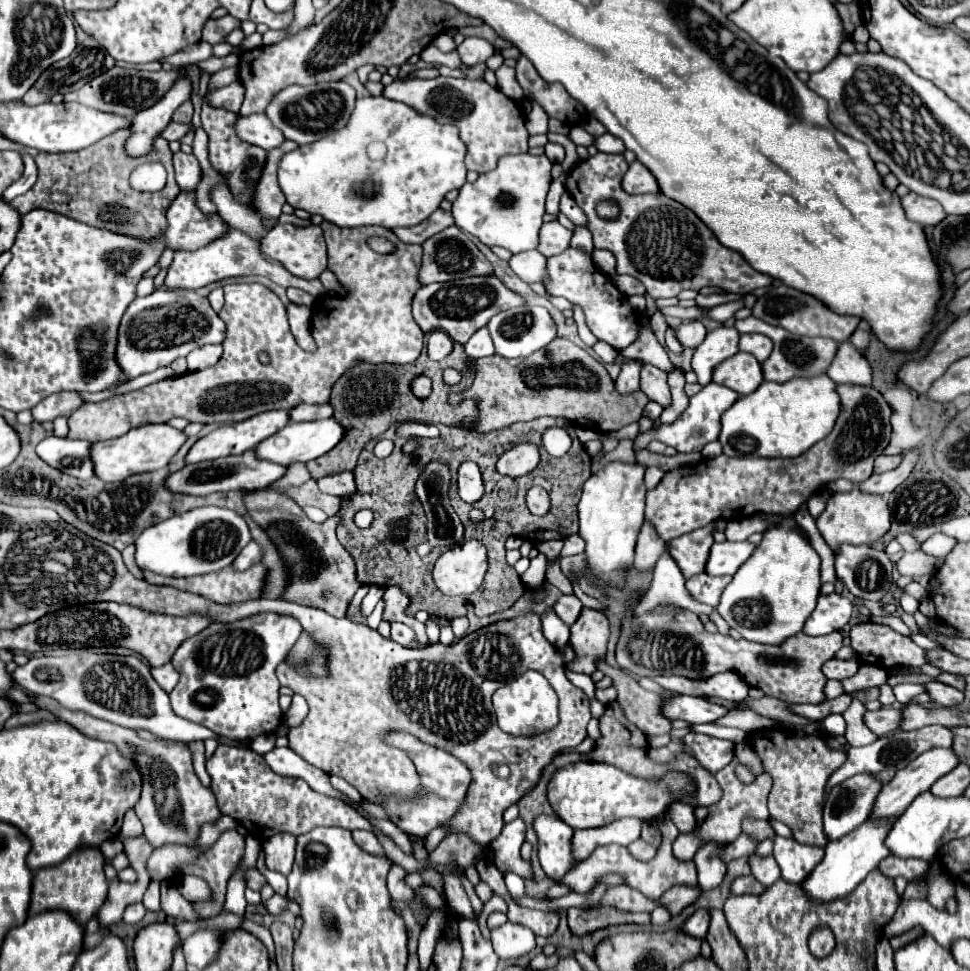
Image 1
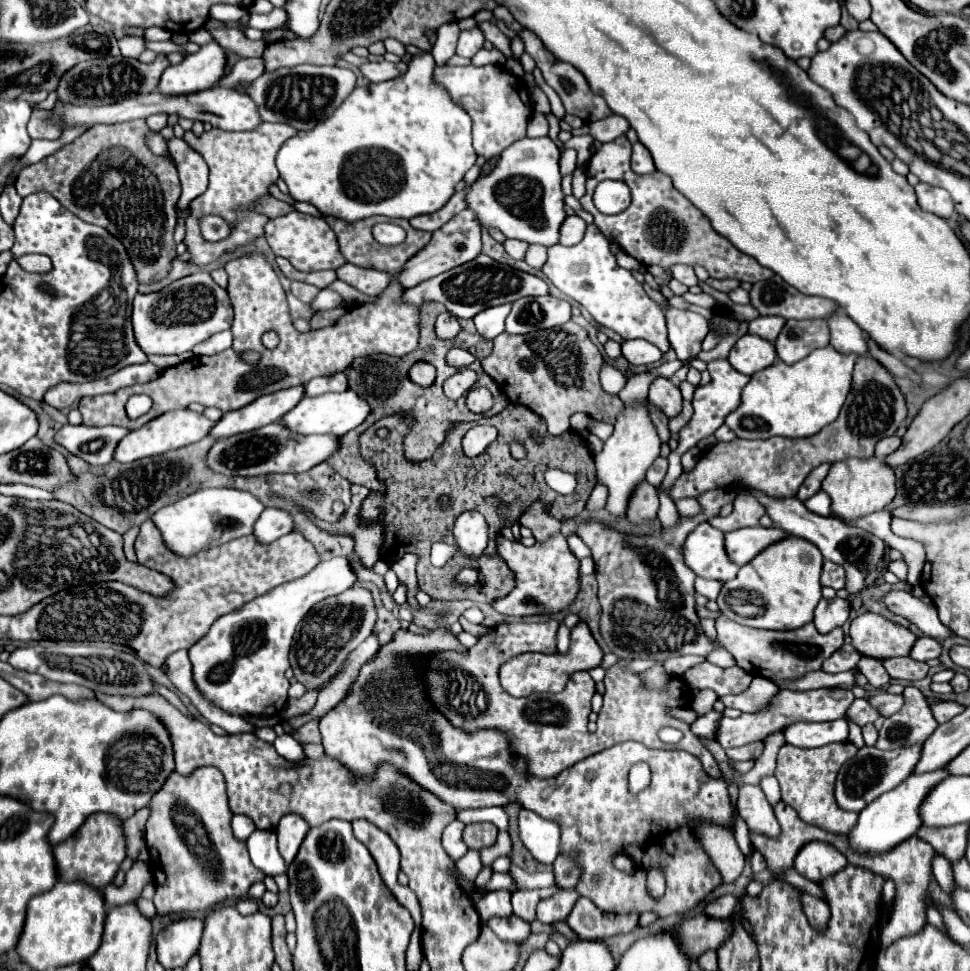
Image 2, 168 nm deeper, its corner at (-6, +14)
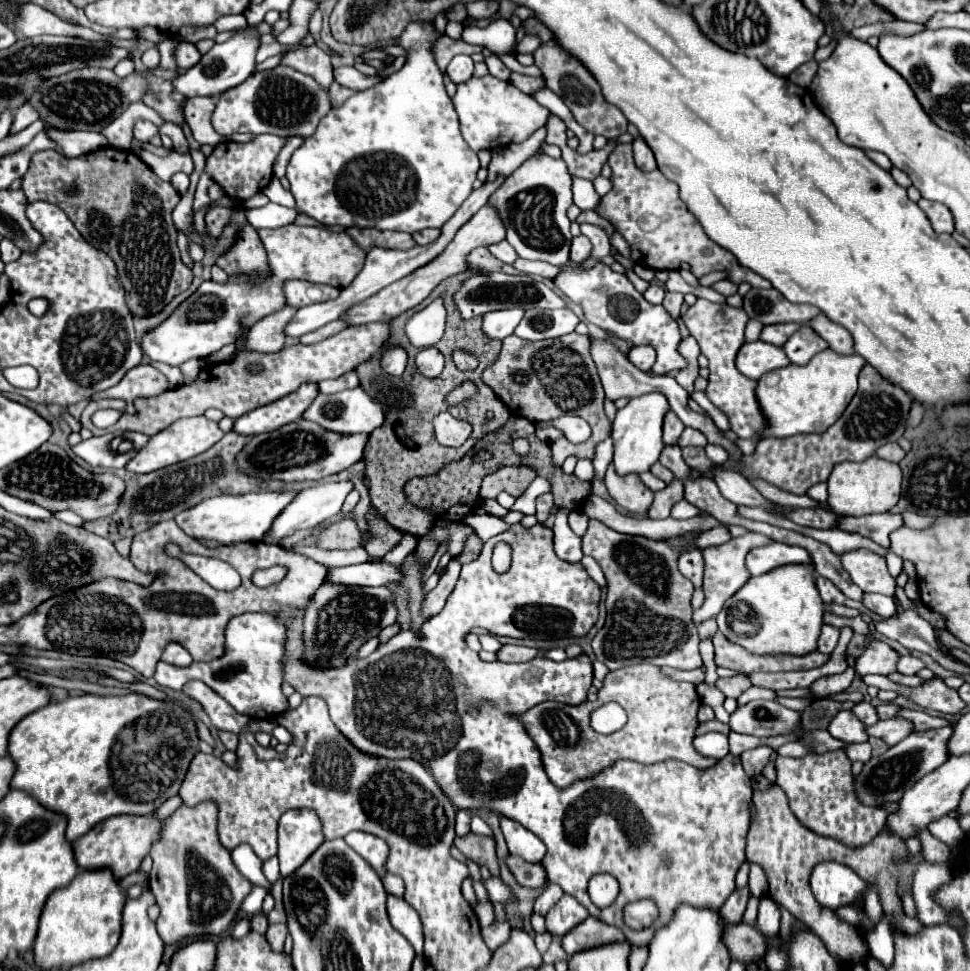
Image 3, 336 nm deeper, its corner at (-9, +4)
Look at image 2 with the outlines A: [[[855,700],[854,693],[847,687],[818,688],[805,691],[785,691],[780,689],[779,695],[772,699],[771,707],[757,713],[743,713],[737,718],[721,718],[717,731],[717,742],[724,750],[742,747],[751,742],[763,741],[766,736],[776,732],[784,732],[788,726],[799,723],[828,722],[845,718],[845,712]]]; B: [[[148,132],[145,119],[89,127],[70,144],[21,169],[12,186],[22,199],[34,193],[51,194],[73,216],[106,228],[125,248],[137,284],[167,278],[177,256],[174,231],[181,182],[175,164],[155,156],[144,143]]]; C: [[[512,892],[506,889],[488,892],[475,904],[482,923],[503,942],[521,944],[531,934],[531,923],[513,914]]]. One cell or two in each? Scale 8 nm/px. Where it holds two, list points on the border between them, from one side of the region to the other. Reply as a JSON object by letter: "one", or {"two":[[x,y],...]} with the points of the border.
{"A":"one","B":"one","C":{"two":[[512,914],[493,916],[484,922]]}}

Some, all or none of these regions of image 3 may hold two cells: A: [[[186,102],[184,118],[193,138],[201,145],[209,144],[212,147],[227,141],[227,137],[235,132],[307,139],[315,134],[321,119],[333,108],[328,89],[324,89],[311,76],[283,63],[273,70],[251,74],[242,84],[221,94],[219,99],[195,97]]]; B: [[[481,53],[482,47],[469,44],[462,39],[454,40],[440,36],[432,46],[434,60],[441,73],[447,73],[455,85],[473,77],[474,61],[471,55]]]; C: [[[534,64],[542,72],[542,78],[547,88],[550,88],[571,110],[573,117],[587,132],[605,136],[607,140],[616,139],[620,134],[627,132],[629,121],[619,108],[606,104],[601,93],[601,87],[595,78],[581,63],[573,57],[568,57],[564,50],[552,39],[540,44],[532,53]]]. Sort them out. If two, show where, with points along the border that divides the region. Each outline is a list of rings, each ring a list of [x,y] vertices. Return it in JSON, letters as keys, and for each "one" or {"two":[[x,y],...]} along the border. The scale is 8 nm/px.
{"A":{"two":[[216,99],[210,122],[216,131],[226,137]]},"B":{"two":[[470,55],[463,52],[455,55],[446,66],[446,72]]},"C":"one"}

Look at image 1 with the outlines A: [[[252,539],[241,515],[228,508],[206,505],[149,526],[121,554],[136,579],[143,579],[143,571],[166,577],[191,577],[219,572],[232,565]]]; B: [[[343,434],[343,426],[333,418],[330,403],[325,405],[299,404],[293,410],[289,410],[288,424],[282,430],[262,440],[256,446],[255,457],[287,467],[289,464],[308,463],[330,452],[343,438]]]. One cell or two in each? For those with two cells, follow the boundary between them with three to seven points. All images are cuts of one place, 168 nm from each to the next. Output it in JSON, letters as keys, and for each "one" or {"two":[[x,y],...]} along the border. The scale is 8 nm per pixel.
{"A":{"two":[[134,545],[134,560],[142,571]]},"B":{"two":[[332,417],[300,422],[288,421]]}}

